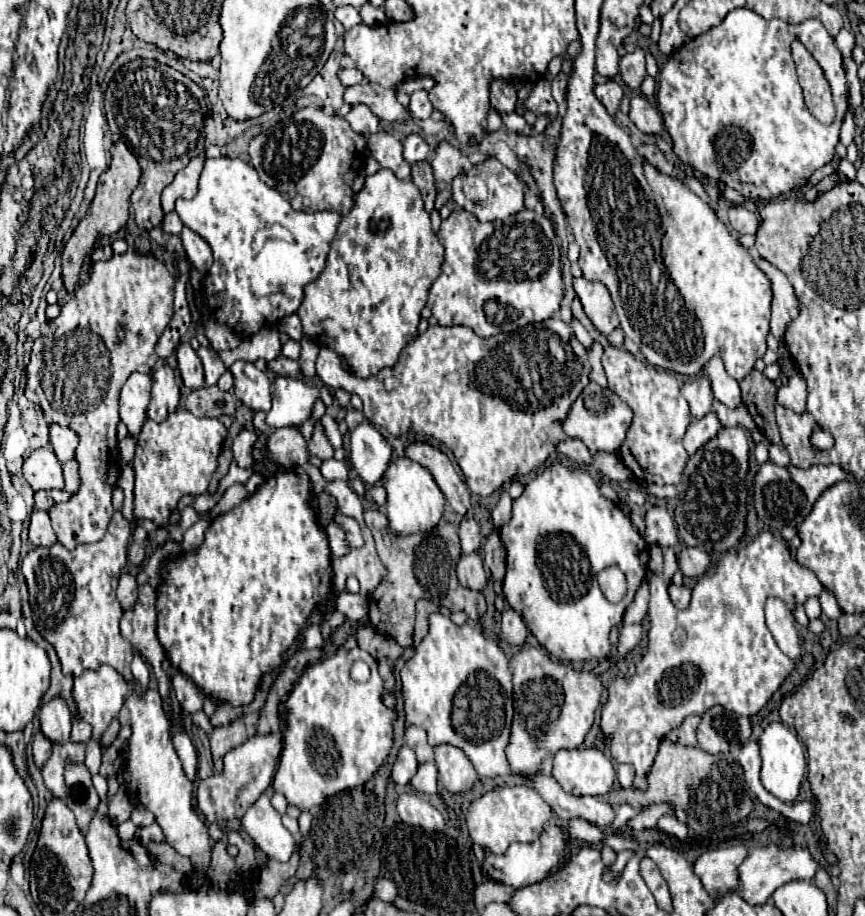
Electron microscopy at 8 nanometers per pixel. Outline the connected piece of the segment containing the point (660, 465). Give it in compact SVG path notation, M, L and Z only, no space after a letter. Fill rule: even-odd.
M607 347L603 353L603 365L609 379L609 389L619 395L619 399L631 407L633 423L627 431L625 441L619 447L619 459L623 465L635 473L637 479L657 485L677 485L681 481L685 463L689 459L683 451L683 435L691 423L691 413L685 397L681 395L679 381L673 372L637 359L619 347ZM657 377L657 391L655 391Z

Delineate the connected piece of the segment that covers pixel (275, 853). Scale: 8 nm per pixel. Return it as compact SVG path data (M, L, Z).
M263 793L243 815L243 831L275 861L289 861L295 841L281 823L281 815L273 809L269 797Z

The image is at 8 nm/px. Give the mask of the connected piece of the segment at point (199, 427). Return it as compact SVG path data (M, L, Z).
M187 409L175 411L163 423L147 421L139 433L137 451L131 461L135 469L135 517L167 525L183 495L203 495L215 471L225 435L227 429L219 419L199 419Z

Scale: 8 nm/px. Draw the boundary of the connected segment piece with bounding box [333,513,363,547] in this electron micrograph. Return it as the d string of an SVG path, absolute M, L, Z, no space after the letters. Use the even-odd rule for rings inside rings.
M335 513L335 519L333 519L333 521L345 531L345 539L347 539L347 543L349 543L351 547L363 545L363 535L361 535L361 529L359 529L359 523L357 523L353 517Z

